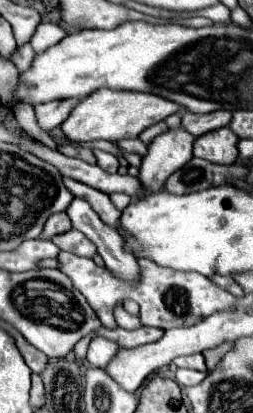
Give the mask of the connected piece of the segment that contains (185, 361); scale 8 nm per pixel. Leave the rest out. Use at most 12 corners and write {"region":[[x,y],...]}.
{"region":[[201,353],[185,355],[173,361],[177,367],[207,371]]}

